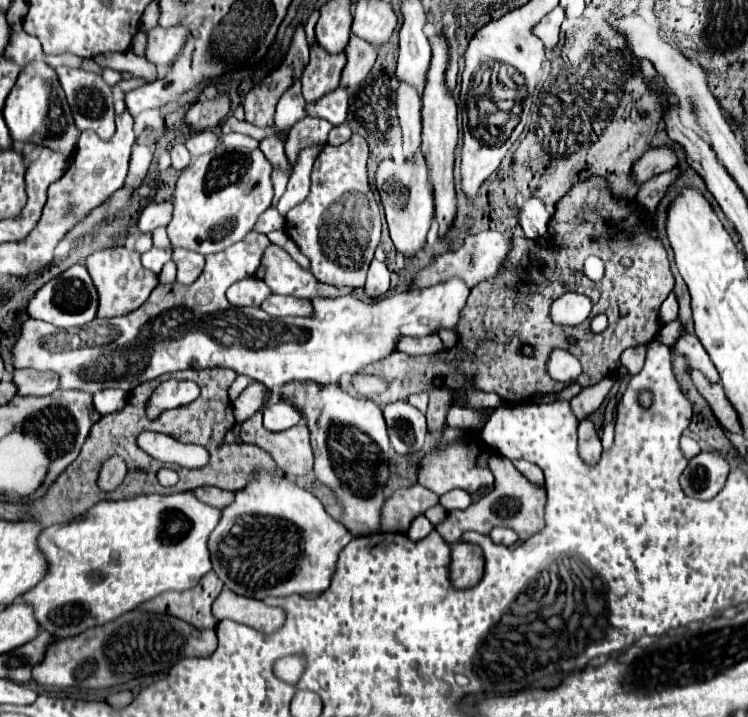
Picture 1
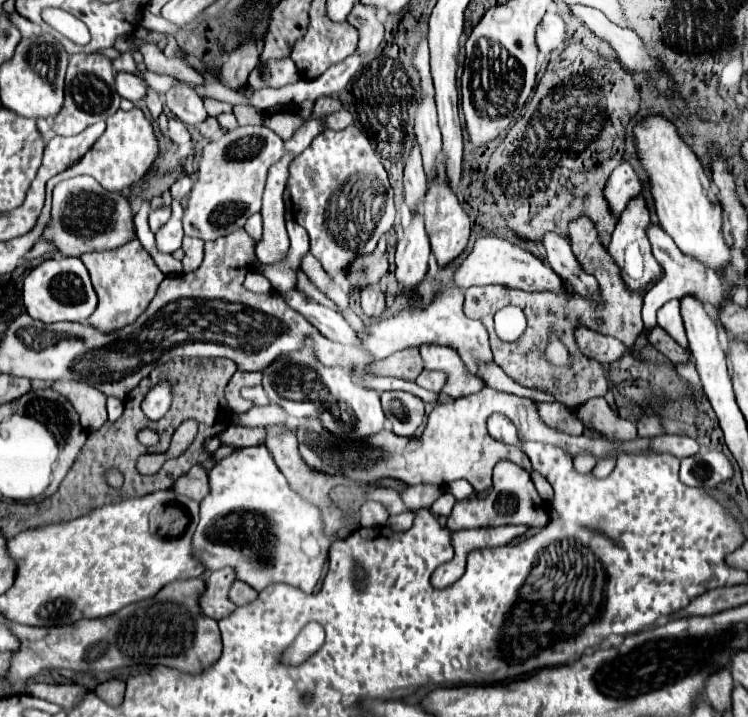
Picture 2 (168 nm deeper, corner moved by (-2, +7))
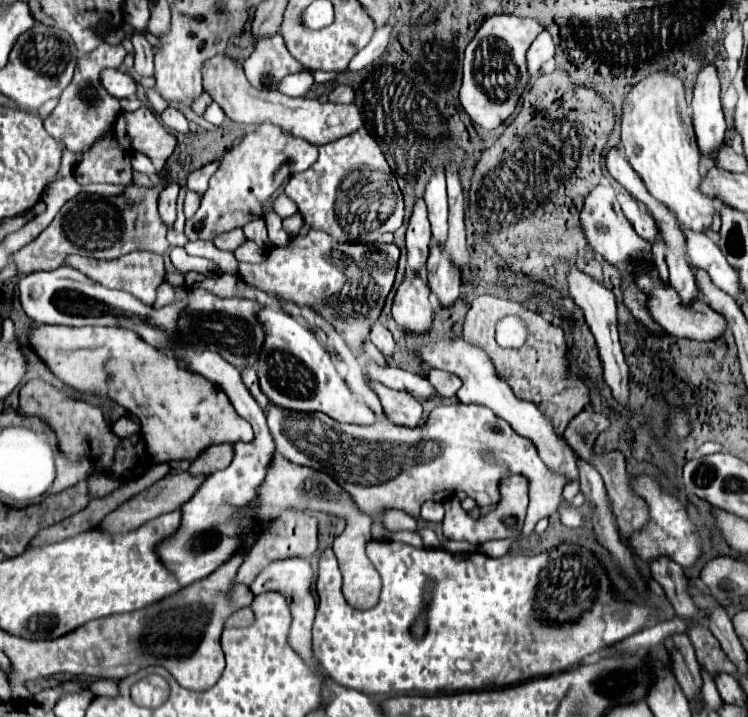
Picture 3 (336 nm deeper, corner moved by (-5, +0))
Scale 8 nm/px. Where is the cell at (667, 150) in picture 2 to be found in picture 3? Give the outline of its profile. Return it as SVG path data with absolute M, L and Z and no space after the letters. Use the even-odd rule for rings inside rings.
M657 72L639 82L631 88L627 94L627 100L623 104L623 120L621 120L621 140L623 150L627 156L627 162L633 166L633 170L645 180L645 188L653 198L657 198L661 204L665 204L673 216L677 218L677 224L689 230L697 232L709 232L715 216L715 200L701 192L701 152L695 140L691 116L689 116L689 104L685 98L685 88L679 78L675 78L669 72Z

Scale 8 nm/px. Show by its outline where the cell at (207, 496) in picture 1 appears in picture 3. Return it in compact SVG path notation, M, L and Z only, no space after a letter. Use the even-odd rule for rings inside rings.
M179 472L179 474L167 474L165 478L161 478L159 482L155 482L151 488L139 492L137 496L133 496L131 500L127 500L125 504L121 504L115 512L111 512L109 516L105 516L105 520L101 522L101 526L105 530L111 532L127 532L127 530L135 530L137 526L141 526L143 522L149 522L161 514L179 510L185 502L189 502L189 498L195 494L195 490L203 484L205 476L197 474L189 474L189 472Z

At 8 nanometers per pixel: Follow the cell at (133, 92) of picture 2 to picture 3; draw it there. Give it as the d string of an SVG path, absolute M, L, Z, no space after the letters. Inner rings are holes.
M103 70L101 72L101 84L105 86L105 90L115 96L115 98L133 98L137 92L137 84L135 80L121 72L121 70Z

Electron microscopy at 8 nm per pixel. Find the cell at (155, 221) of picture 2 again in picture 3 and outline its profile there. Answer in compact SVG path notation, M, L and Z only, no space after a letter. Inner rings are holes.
M169 184L159 194L159 216L161 216L161 222L165 224L165 228L171 228L173 222L175 222L175 216L177 216L175 214L177 194L179 194L179 186L177 184Z

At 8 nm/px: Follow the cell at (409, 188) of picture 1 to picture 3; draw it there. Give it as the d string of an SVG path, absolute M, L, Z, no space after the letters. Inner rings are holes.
M407 270L393 300L393 318L405 330L425 334L431 326L433 308L429 302L429 284L423 274Z

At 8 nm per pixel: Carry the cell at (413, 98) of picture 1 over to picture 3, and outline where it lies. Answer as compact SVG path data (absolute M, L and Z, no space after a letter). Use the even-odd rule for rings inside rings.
M417 198L413 206L413 214L409 218L409 228L407 228L407 266L411 270L423 268L429 256L429 244L431 244L431 234L429 234L425 200Z

